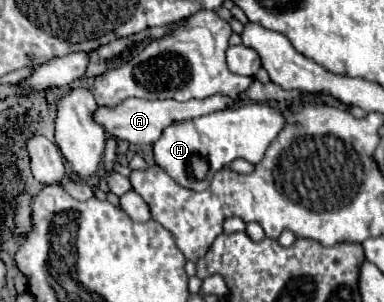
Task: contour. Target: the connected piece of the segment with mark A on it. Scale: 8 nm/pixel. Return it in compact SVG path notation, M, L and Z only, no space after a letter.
M210 96L204 100L186 100L186 102L128 98L126 102L120 102L118 106L98 106L98 110L94 110L94 122L98 122L108 132L108 136L116 140L126 140L130 144L154 144L166 126L222 110L230 104L234 104L234 100L226 96Z

